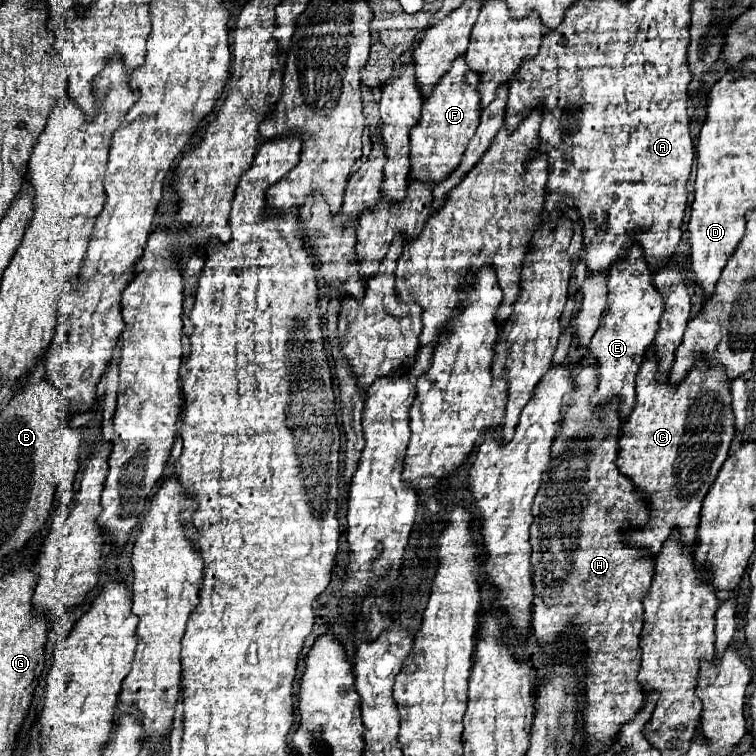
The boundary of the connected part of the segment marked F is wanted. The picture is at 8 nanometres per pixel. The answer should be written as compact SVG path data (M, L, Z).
M463 57L455 59L451 71L435 85L433 95L423 103L423 113L419 125L411 129L411 169L409 179L419 179L419 183L437 183L451 175L463 151L467 149L469 139L475 135L479 125L479 75L469 71Z

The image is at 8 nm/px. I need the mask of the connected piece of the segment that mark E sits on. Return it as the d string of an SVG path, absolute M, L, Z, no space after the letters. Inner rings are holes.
M637 243L629 249L623 261L611 267L607 289L607 309L589 345L589 355L599 367L599 385L591 397L591 403L599 407L611 403L613 399L619 399L619 419L625 421L631 413L631 407L635 407L635 375L639 373L639 367L647 355L647 347L651 347L655 339L659 317L663 313L661 293L653 285L653 275L647 267L647 261L643 259L643 249Z

